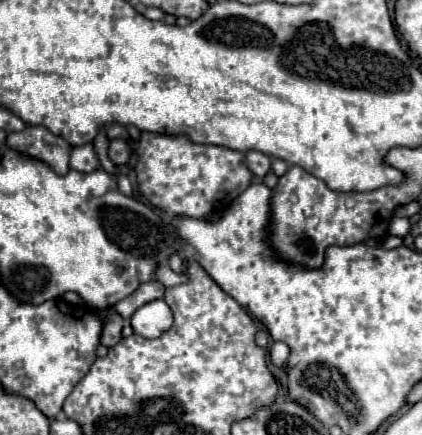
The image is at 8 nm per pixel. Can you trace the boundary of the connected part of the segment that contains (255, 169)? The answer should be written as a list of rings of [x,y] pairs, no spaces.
[[[248,151],[246,153],[246,165],[254,175],[264,177],[270,171],[270,157],[260,153],[260,151]]]

